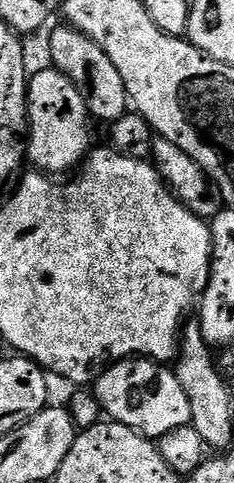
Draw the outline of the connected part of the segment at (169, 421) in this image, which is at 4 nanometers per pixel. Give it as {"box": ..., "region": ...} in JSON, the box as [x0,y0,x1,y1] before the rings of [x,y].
{"box":[91,357,191,440],"region":[[[139,357],[114,362],[97,375],[91,389],[99,400],[102,411],[112,421],[136,430],[150,440],[161,438],[171,432],[171,428],[183,428],[191,423],[187,392],[183,392],[176,373],[160,362]]]}

